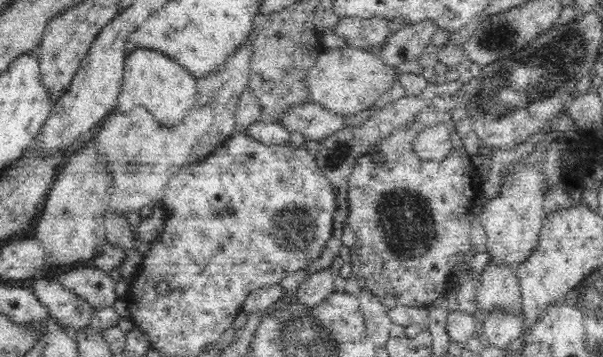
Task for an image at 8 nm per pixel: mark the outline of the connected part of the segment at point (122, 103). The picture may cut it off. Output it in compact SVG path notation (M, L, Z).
M136 48L127 56L116 112L127 115L144 106L160 125L174 127L186 118L196 104L196 78L190 77L190 73L176 61L166 58L162 52L145 48Z

